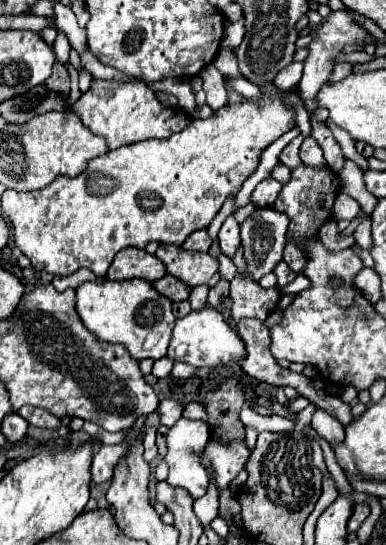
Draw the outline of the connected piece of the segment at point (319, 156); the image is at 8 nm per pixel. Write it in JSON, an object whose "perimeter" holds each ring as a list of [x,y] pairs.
{"perimeter":[[[312,137],[304,139],[300,148],[300,157],[307,166],[314,168],[327,166],[321,147]]]}

